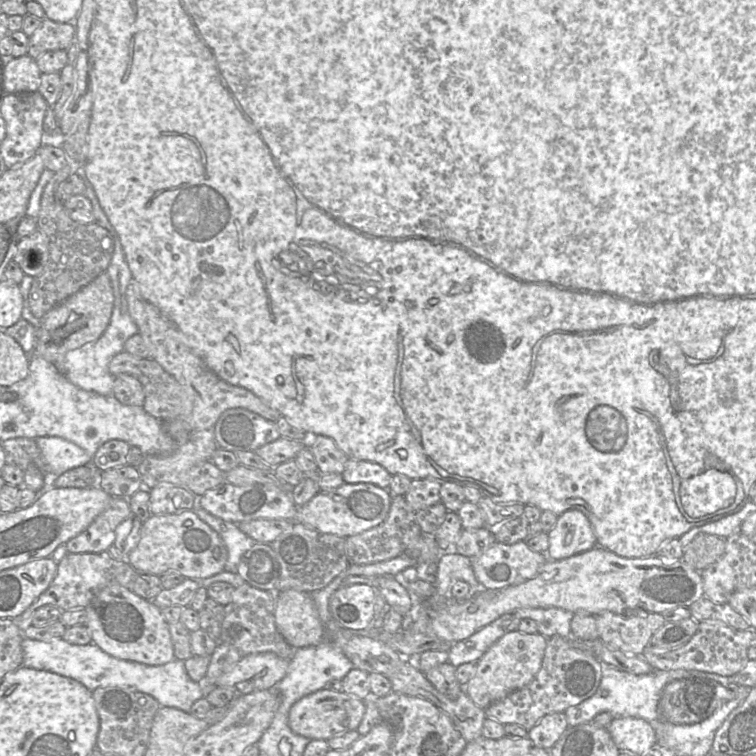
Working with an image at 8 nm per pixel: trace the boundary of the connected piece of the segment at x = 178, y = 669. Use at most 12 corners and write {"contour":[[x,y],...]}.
{"contour":[[24,638],[22,666],[91,692],[139,691],[189,712],[205,696],[183,660],[147,665],[93,643]]}

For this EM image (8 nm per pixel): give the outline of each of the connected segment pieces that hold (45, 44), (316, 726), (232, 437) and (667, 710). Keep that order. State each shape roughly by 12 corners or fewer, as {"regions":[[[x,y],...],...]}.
{"regions":[[[42,19],[29,37],[34,59],[67,50],[75,41],[75,24]],[[323,688],[293,704],[297,735],[329,740],[357,730],[365,702]],[[243,408],[222,413],[218,447],[254,452],[281,437],[275,422]],[[707,678],[668,683],[659,717],[694,724],[732,700],[741,686]]]}

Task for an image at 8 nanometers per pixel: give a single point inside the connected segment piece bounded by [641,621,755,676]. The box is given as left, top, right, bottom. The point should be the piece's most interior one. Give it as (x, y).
(717, 648)

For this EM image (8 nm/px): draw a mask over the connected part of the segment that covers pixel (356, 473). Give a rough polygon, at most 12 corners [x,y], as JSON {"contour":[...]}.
{"contour":[[348,459],[347,484],[390,488],[391,473],[376,462]]}

